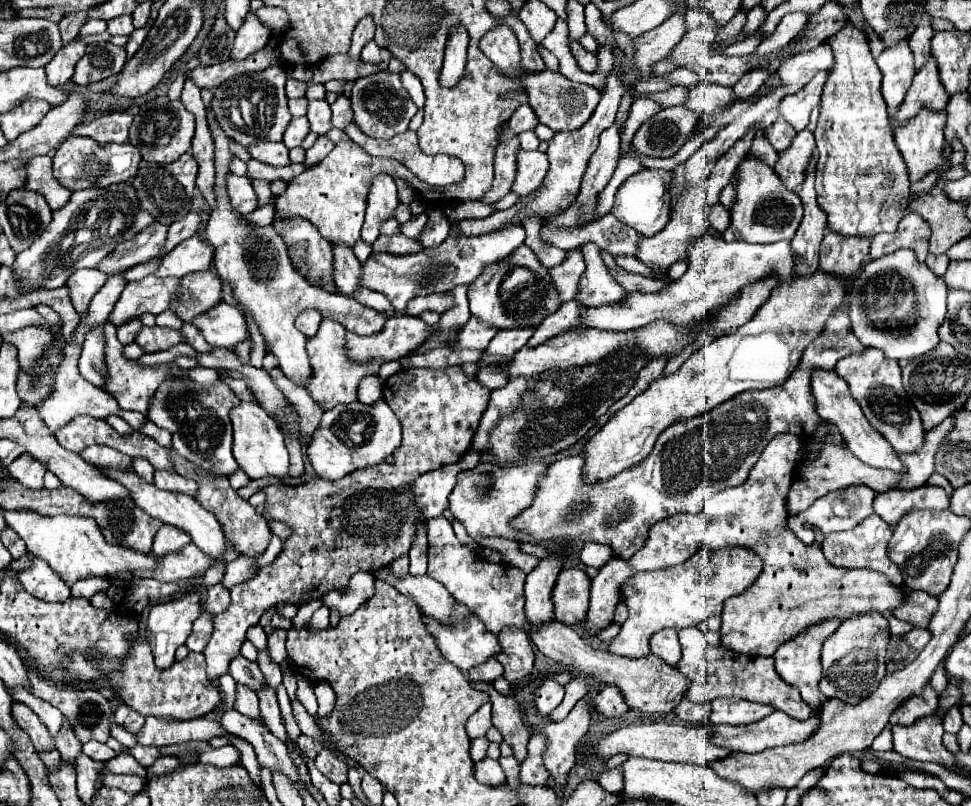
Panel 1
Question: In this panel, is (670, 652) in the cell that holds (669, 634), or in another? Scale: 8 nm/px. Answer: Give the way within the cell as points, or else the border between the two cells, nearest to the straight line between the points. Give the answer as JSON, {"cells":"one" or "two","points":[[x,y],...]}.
{"cells":"one","points":[[673,640]]}

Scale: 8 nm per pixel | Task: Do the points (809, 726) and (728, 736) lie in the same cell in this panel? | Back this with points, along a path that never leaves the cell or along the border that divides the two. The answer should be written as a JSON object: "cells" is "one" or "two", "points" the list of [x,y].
{"cells":"one","points":[[752,741],[729,739]]}

